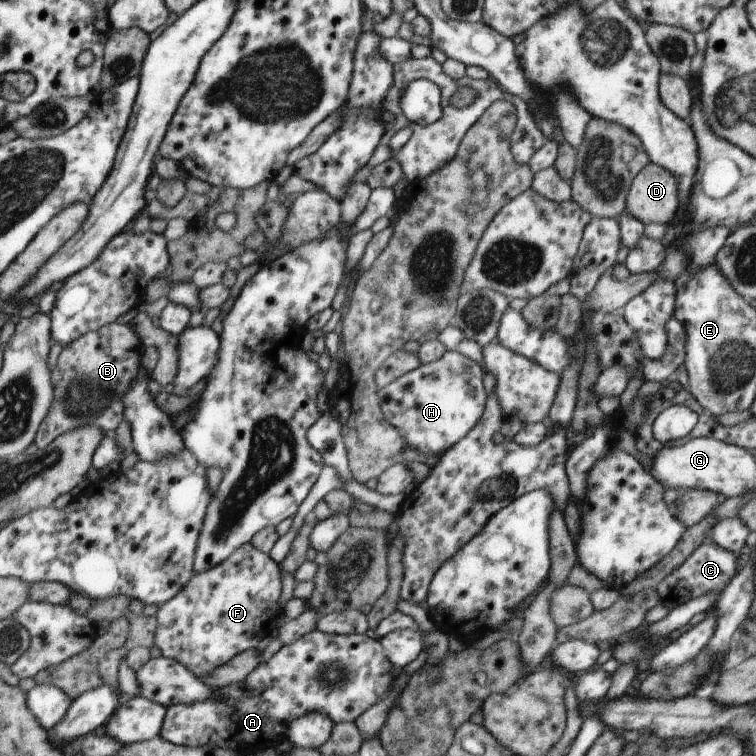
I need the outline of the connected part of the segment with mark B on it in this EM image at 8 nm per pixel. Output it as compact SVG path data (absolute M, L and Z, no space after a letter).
M128 321L109 323L64 346L56 366L51 369L53 402L49 414L40 424L34 442L36 446L47 448L65 433L93 424L104 434L113 434L125 418L124 398L139 376L144 349Z

